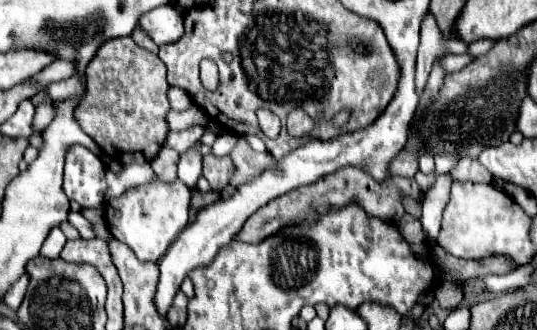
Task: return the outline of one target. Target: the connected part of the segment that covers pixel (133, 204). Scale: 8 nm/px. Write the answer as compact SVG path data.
M155 179L155 183L147 183L147 187L133 187L131 191L125 191L123 195L119 195L119 199L113 199L105 207L111 235L117 241L129 245L141 261L159 261L189 221L191 191L193 189L179 179L171 183Z

